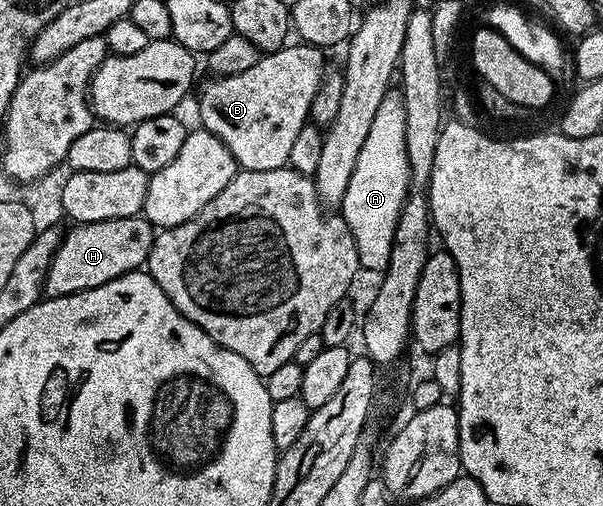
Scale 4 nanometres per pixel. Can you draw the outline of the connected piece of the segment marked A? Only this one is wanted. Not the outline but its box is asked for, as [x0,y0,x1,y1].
[339,90,411,273]

